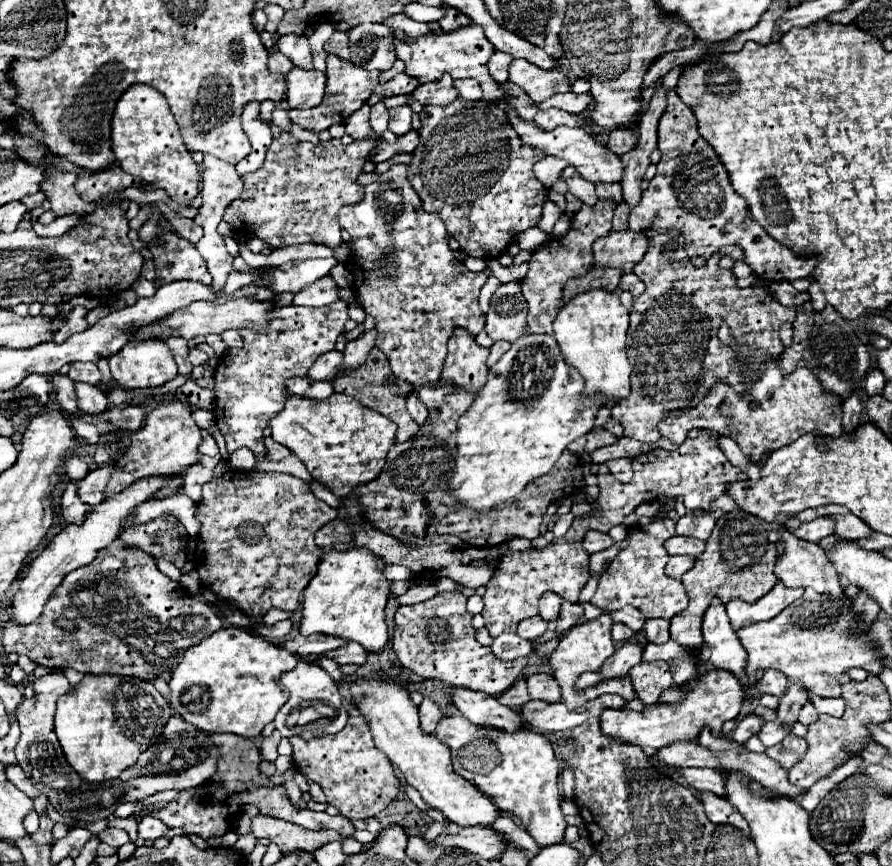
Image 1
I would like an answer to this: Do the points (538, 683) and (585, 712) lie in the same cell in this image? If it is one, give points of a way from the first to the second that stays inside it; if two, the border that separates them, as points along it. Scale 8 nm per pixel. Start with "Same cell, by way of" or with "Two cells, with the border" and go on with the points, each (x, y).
Two cells, with the border (532, 699), (543, 700), (545, 702), (550, 703), (557, 703), (558, 701), (562, 701)

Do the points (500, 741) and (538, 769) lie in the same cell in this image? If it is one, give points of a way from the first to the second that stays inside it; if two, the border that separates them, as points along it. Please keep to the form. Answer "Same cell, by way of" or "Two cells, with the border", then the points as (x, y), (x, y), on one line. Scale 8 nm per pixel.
Same cell, by way of (521, 754)

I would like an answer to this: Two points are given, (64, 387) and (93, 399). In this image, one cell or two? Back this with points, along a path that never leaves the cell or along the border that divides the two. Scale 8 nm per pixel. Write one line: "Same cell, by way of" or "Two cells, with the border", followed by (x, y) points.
Two cells, with the border (74, 383), (75, 392), (77, 395), (77, 404), (79, 404), (79, 408), (83, 410), (85, 417)

